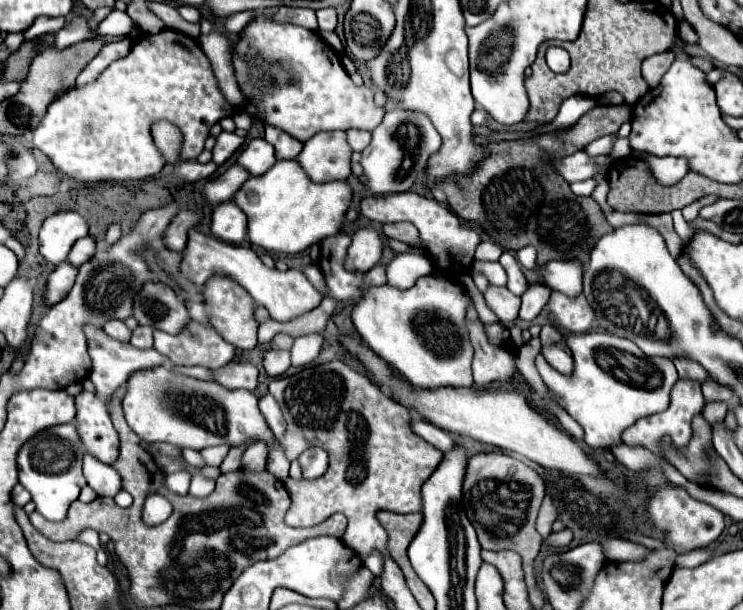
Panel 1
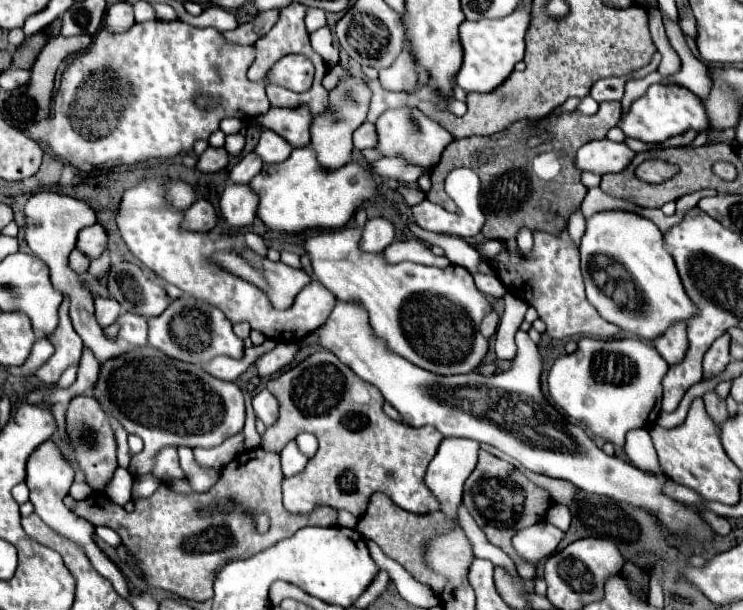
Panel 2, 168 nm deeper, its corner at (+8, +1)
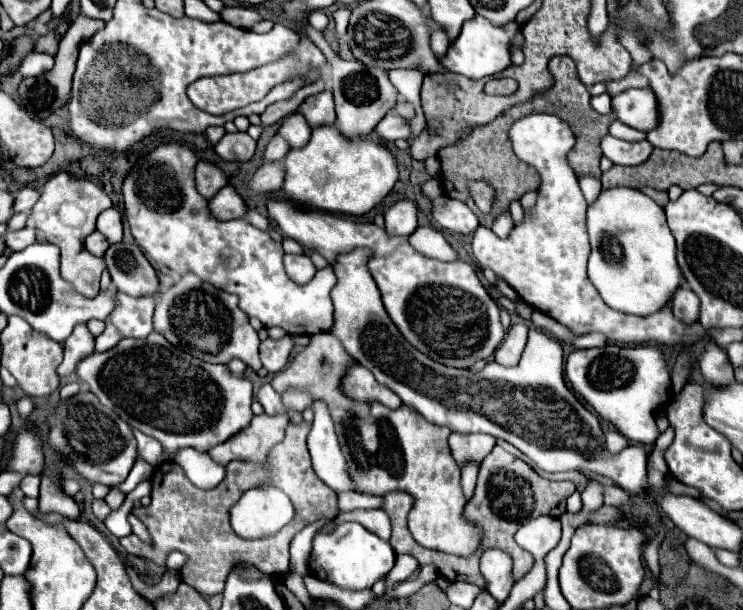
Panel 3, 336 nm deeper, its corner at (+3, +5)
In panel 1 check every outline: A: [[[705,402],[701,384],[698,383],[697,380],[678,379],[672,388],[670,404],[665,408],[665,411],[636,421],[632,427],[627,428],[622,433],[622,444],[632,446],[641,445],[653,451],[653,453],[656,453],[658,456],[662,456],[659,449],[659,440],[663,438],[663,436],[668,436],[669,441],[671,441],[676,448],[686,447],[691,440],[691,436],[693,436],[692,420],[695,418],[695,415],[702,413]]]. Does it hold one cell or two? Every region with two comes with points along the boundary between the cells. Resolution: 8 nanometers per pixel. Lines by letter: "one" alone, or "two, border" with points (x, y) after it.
A: one

